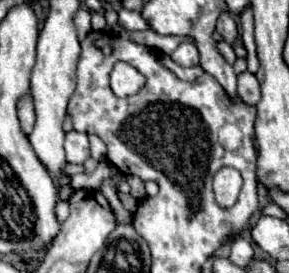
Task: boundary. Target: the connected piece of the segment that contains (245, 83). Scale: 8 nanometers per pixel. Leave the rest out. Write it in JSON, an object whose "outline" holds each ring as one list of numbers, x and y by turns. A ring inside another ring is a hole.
{"outline":[[243,72,237,76,237,94,245,104,255,106,261,98,261,90,259,90,259,82,251,72]]}

